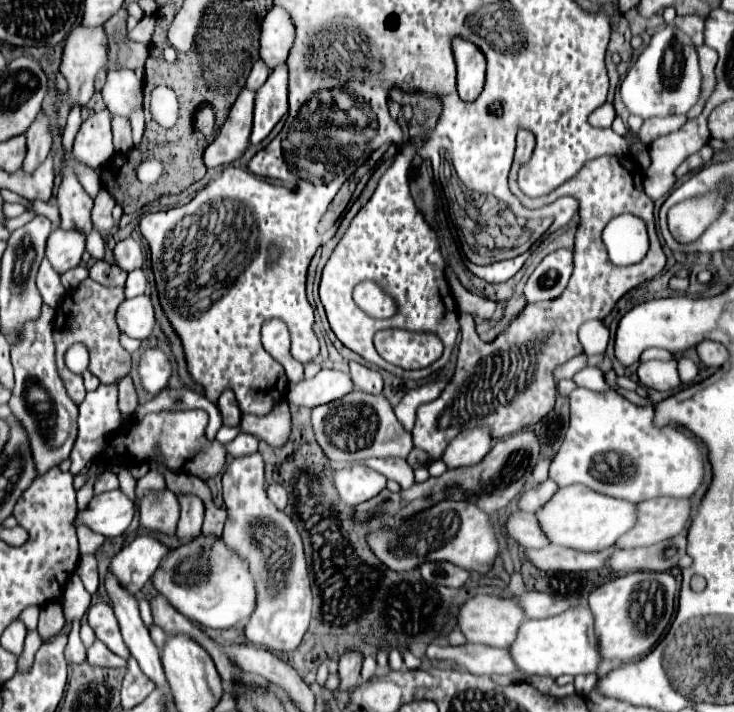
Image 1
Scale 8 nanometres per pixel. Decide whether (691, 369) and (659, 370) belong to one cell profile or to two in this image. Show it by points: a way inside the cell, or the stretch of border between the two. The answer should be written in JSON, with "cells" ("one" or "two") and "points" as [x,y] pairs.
{"cells":"two","points":[[677,357],[678,372],[683,387]]}

